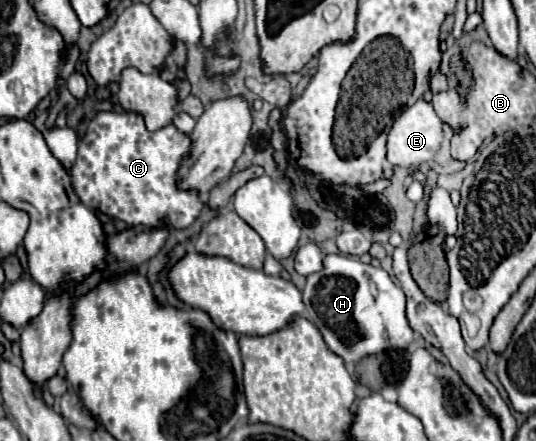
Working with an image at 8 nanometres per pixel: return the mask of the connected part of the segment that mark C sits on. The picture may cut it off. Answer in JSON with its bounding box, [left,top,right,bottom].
[72,112,204,230]

